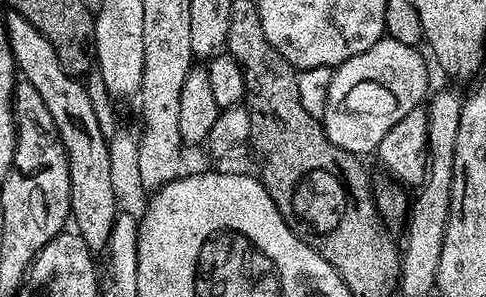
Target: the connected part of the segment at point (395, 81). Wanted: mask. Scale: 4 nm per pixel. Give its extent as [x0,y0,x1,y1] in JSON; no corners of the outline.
[319,38,429,154]

